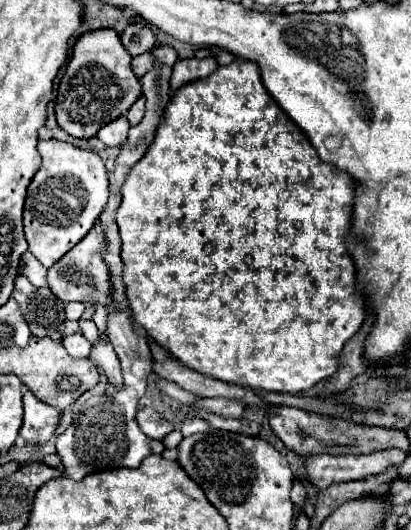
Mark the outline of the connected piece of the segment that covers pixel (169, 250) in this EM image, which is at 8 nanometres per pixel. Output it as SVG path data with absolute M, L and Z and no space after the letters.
M236 59L226 67L218 67L204 79L190 81L174 91L164 109L162 123L146 155L132 167L122 185L122 203L116 213L122 239L122 281L134 321L162 347L192 371L202 375L264 391L298 393L328 379L338 369L342 345L362 327L366 319L366 293L356 283L356 263L348 251L348 237L352 235L352 209L358 193L358 181L338 167L324 163L310 145L306 133L280 109L260 79L256 63Z

